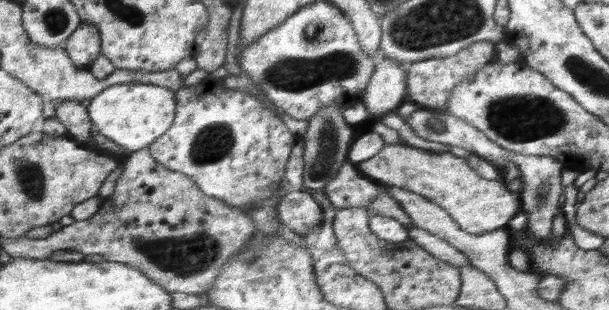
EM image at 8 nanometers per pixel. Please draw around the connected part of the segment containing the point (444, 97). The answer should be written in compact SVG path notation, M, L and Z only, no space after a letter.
M477 41L453 56L428 58L408 64L406 99L411 98L418 106L445 110L451 93L466 78L470 78L494 60L493 54L496 52L494 45L491 41Z

